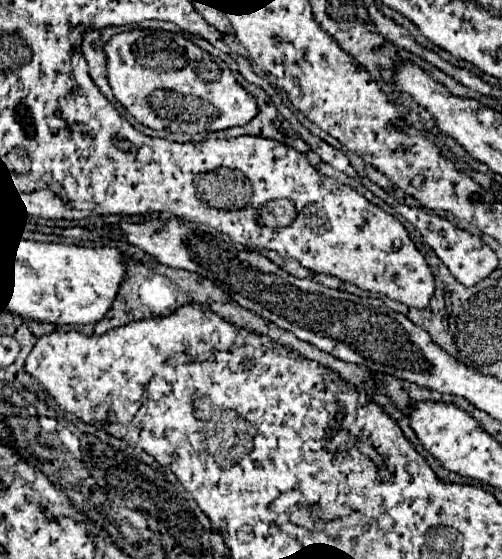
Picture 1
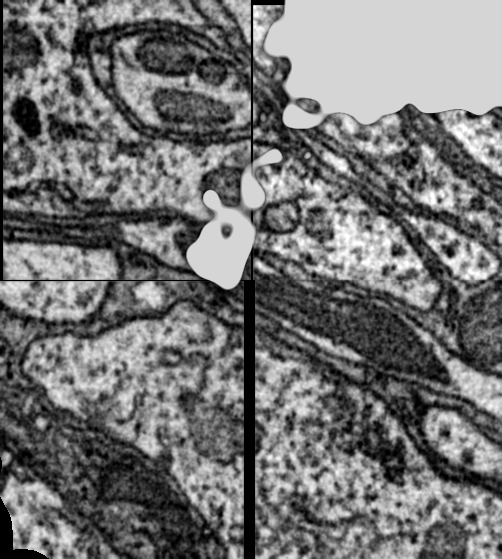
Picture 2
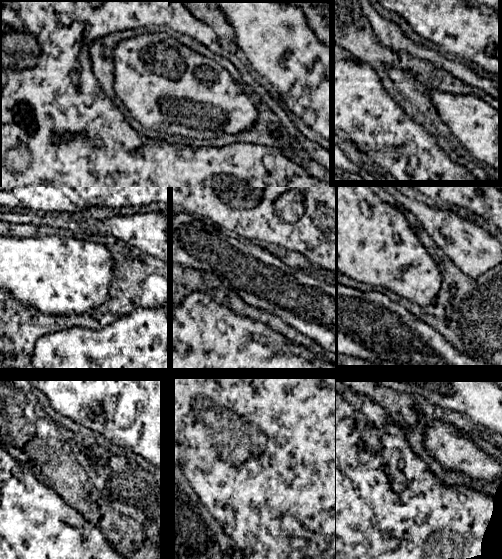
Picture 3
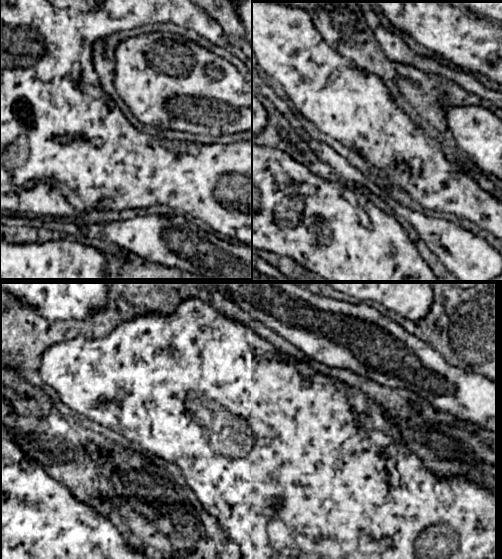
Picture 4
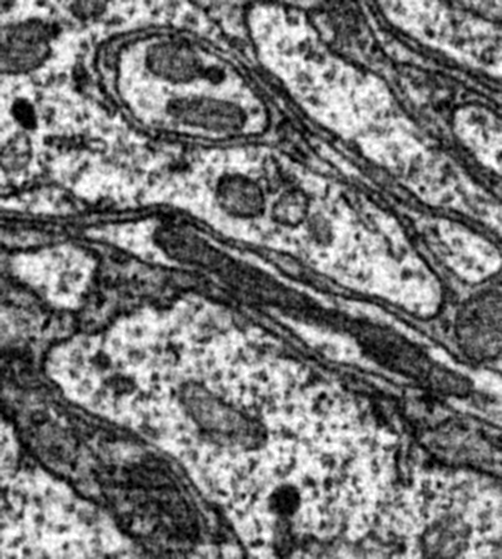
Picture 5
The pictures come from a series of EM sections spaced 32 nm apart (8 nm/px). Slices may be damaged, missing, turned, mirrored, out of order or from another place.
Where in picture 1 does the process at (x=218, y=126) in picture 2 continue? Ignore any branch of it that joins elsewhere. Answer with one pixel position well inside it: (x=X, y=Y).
(x=168, y=84)

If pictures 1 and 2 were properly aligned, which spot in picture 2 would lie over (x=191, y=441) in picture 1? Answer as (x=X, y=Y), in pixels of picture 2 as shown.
(x=184, y=442)

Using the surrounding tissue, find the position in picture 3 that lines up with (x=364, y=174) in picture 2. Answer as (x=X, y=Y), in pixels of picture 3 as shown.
(x=359, y=163)

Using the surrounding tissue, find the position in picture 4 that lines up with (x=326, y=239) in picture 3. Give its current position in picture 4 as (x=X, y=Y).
(x=321, y=247)

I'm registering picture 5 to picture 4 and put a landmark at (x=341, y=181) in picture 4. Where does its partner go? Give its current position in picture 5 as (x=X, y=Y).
(x=340, y=178)

